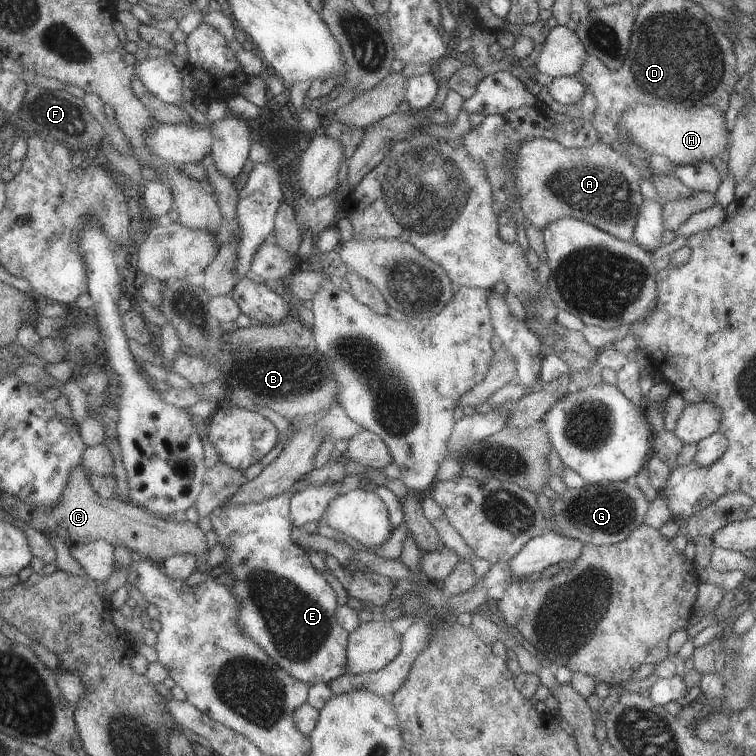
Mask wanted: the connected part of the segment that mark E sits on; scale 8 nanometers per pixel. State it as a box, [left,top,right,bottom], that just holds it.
[209,491,350,687]

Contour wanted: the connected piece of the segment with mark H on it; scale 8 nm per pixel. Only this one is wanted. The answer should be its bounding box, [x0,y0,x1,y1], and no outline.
[618,105,731,166]

